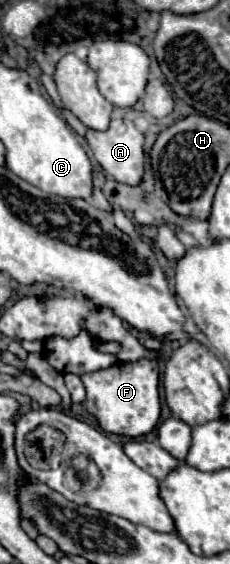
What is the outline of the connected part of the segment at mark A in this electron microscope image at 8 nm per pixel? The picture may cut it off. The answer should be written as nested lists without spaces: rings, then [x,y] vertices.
[[[112,120],[110,128],[106,132],[88,130],[86,142],[88,142],[90,150],[94,152],[96,162],[104,168],[104,172],[108,176],[112,176],[114,180],[118,180],[122,184],[128,184],[128,186],[138,186],[142,182],[144,164],[146,164],[144,134],[130,120]]]

